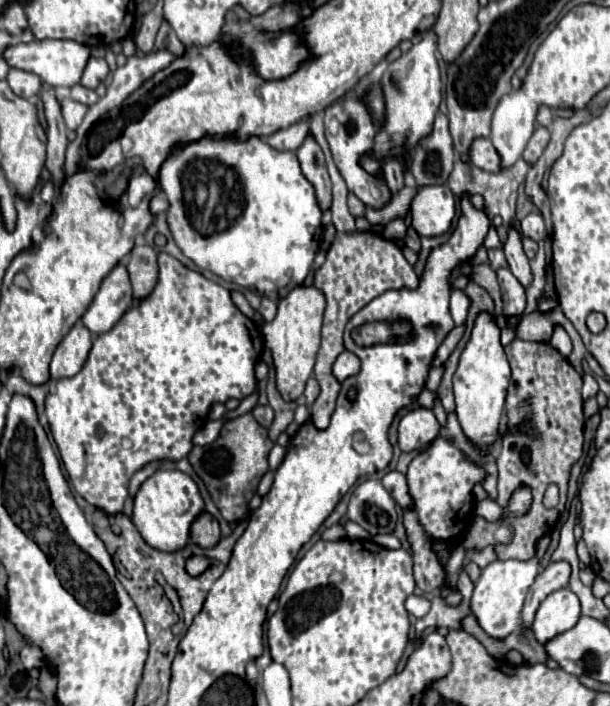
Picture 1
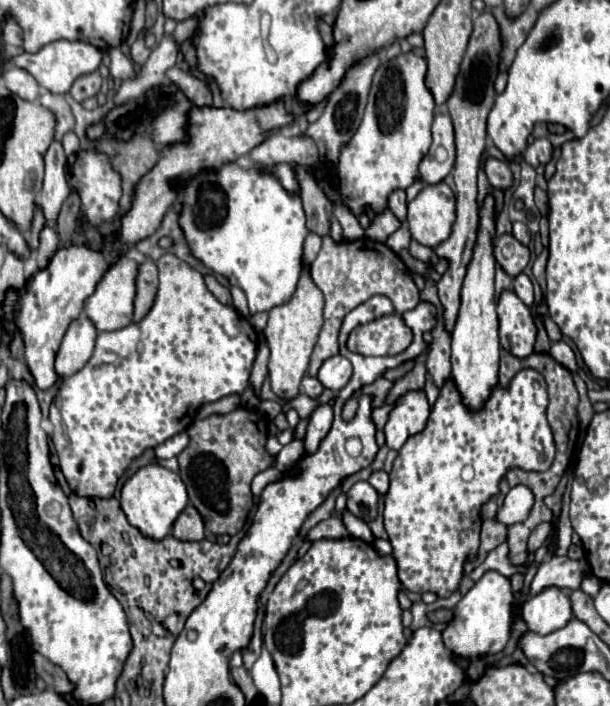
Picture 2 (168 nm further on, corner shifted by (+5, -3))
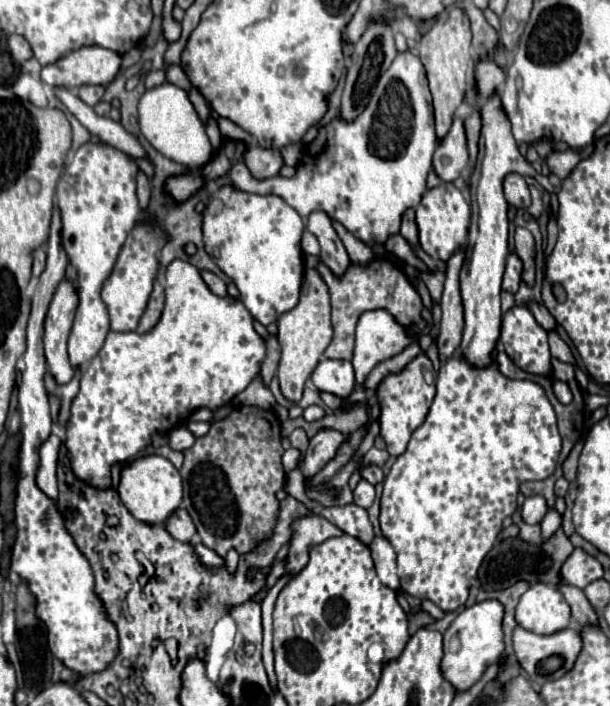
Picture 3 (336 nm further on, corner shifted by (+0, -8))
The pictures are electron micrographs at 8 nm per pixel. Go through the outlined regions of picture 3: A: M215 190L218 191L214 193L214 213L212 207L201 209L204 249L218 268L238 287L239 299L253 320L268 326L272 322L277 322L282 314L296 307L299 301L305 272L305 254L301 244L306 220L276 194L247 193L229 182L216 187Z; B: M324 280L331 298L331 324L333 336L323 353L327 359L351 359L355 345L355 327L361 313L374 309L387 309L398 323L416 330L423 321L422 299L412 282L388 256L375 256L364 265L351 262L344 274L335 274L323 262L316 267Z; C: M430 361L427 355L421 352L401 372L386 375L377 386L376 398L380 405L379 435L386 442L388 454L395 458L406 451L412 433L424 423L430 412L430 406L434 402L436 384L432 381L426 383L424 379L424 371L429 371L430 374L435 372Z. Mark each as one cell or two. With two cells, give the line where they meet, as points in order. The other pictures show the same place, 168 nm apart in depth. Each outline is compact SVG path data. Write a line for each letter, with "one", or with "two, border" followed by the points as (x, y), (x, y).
A: one
B: one
C: one

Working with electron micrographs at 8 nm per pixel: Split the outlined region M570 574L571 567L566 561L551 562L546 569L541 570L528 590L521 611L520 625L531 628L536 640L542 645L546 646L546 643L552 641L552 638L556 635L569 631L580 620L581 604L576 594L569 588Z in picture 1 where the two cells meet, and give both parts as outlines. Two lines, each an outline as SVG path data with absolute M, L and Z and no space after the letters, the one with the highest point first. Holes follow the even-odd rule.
M566 561L551 562L546 569L541 570L528 590L520 616L521 626L531 628L534 624L536 611L538 611L542 601L550 593L569 587L570 574L571 567Z
M569 587L554 591L542 601L531 626L535 638L546 646L556 635L569 631L580 620L580 600Z

